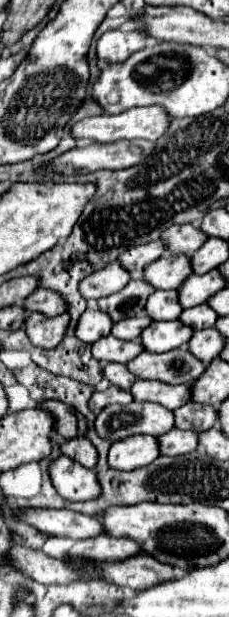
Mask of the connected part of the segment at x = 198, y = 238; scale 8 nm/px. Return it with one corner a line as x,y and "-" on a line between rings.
185,223
185,225
169,227
169,231
161,235
161,239
173,253
193,255
207,241
207,235
203,235
199,227
195,227
193,223

